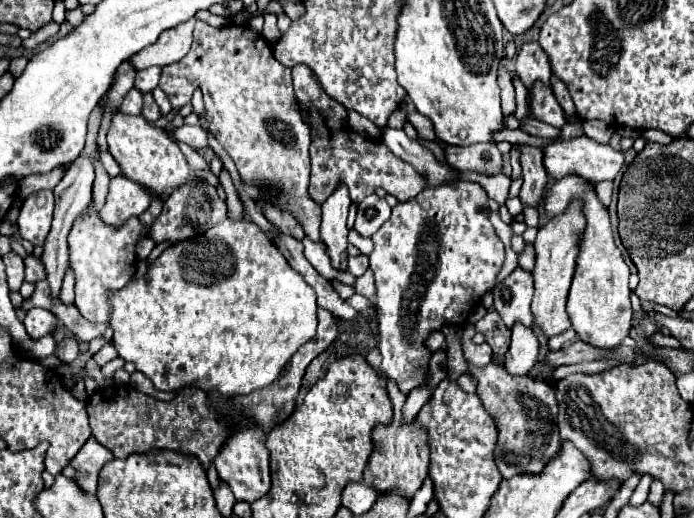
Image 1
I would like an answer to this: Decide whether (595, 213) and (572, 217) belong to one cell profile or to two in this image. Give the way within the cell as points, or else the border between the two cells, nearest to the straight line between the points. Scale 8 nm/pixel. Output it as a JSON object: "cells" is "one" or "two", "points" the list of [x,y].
{"cells":"two","points":[[551,218],[563,213],[575,198],[580,198],[583,201],[583,212],[587,225],[585,233],[582,235],[575,273],[568,297]]}

